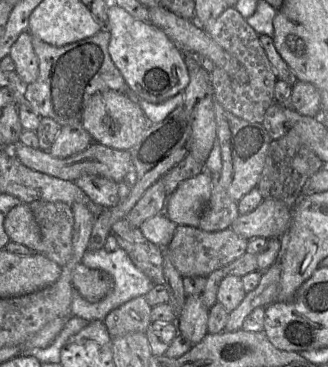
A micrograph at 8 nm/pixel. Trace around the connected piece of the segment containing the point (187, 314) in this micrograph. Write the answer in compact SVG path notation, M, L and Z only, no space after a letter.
M188 295L176 320L179 333L193 345L199 343L208 334L208 316L209 308L204 305L201 295Z

